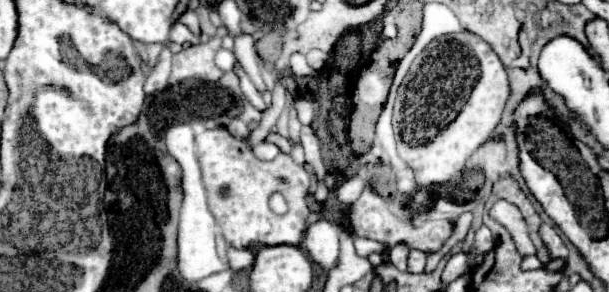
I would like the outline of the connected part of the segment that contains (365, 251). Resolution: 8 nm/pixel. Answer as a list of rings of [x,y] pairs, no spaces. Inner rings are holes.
[[[361,237],[354,239],[354,246],[357,254],[361,256],[368,256],[372,251],[383,252],[383,249],[387,248],[382,243]]]

